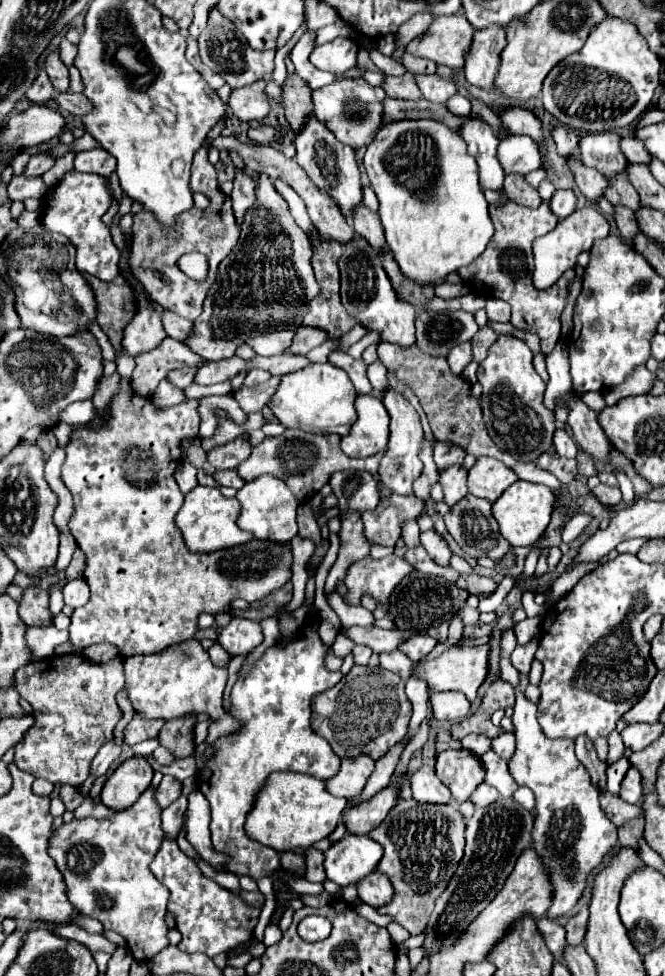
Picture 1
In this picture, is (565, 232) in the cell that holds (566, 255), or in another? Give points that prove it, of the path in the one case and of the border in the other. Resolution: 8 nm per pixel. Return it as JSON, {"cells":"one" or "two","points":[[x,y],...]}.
{"cells":"one","points":[[565,244]]}

